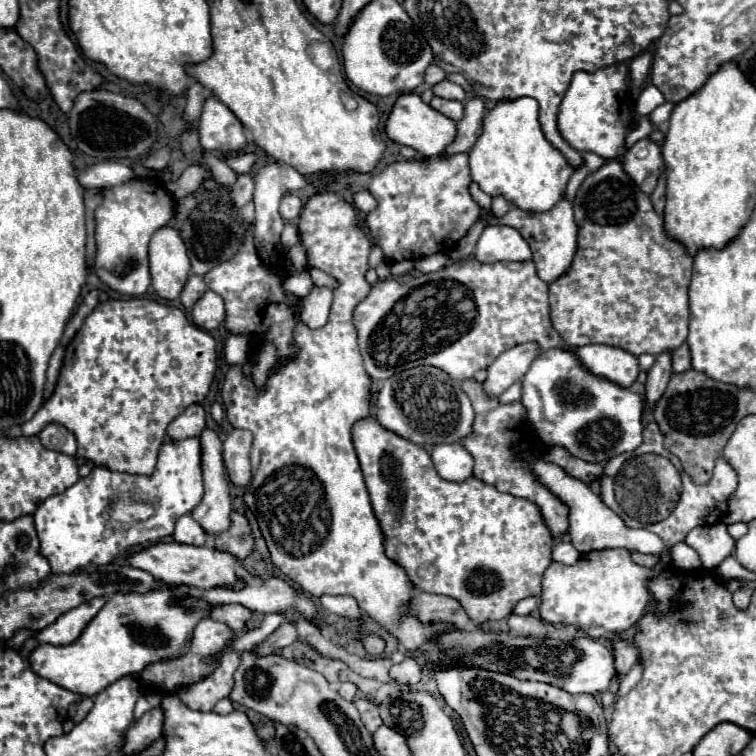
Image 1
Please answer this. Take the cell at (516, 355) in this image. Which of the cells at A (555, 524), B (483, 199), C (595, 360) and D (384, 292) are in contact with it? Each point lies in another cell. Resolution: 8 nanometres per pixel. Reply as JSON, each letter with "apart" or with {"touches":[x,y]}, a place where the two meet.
{"A":{"touches":[486,393]},"B":"apart","C":"apart","D":{"touches":[512,347]}}

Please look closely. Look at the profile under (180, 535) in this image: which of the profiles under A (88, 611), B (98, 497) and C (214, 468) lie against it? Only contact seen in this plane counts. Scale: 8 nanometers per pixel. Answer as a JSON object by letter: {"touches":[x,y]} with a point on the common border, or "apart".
{"A":"apart","B":{"touches":[176,521]},"C":{"touches":[200,526]}}

